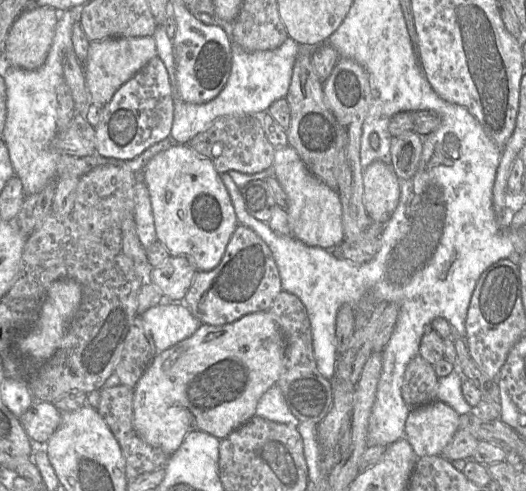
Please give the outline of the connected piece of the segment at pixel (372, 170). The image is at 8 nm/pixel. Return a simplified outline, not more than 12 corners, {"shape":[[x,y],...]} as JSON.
{"shape":[[374,161],[363,170],[363,203],[386,225],[401,187],[392,166]]}

